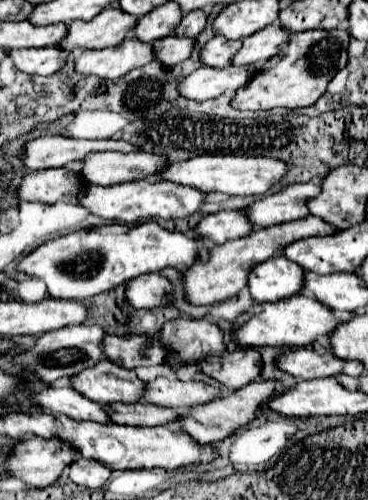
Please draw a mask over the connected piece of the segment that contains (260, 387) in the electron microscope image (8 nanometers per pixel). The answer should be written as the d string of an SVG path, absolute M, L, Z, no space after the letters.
M258 378L238 390L232 390L228 396L210 400L210 404L198 404L194 408L188 408L188 412L182 414L182 420L178 420L182 426L182 432L192 436L198 444L212 444L212 442L218 442L226 436L230 436L234 430L238 430L238 428L246 426L250 420L254 420L258 406L274 394L274 386L276 386L276 382L264 382Z

